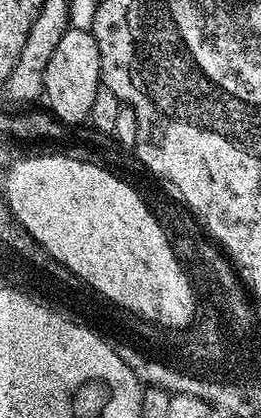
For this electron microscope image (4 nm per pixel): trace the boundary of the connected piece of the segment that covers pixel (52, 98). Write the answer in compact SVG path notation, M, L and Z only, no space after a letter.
M66 30L63 40L55 44L55 52L51 52L51 60L45 69L44 101L48 109L60 122L74 124L85 122L91 112L91 104L95 104L95 96L101 89L101 57L99 44L95 36L87 30Z

